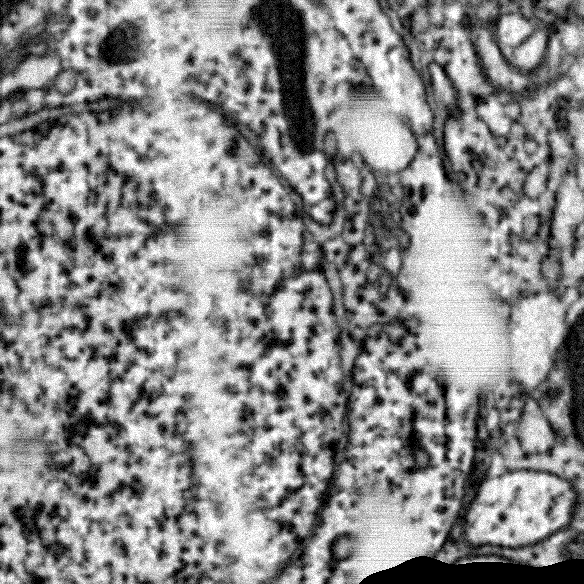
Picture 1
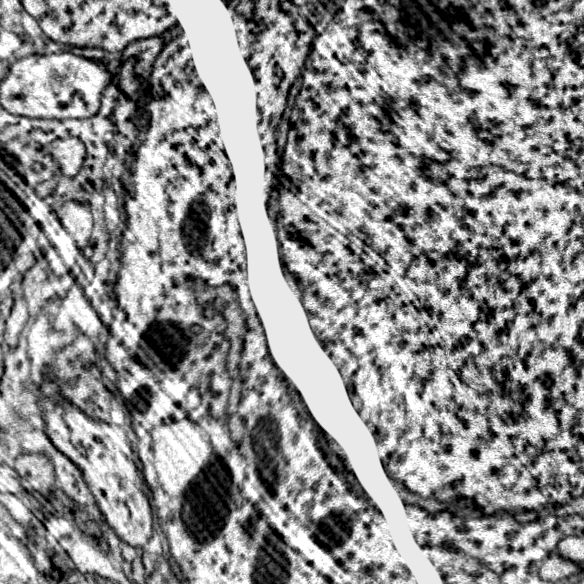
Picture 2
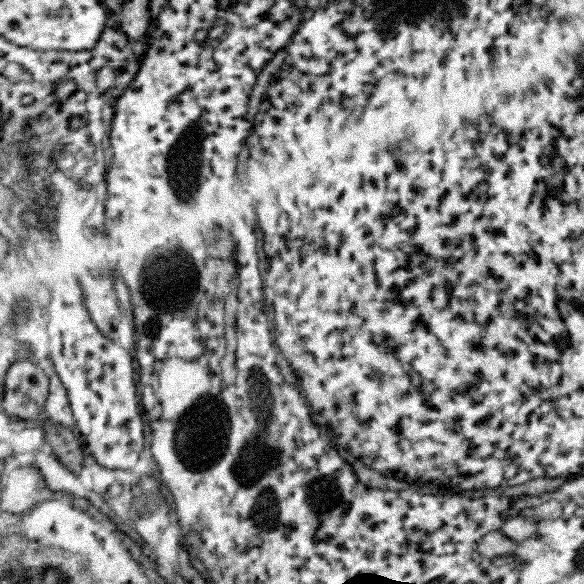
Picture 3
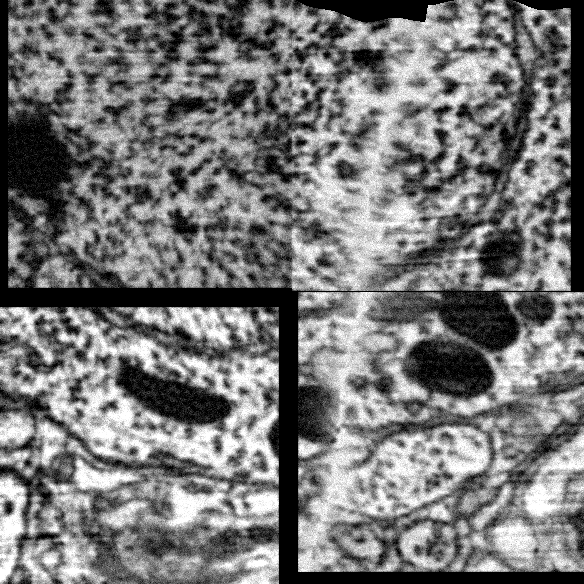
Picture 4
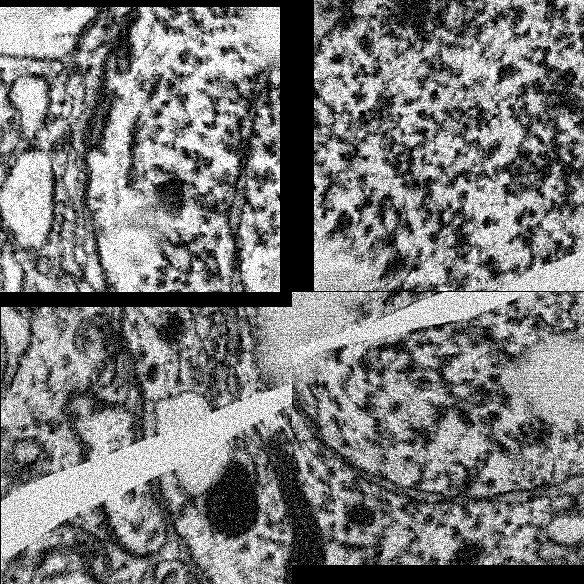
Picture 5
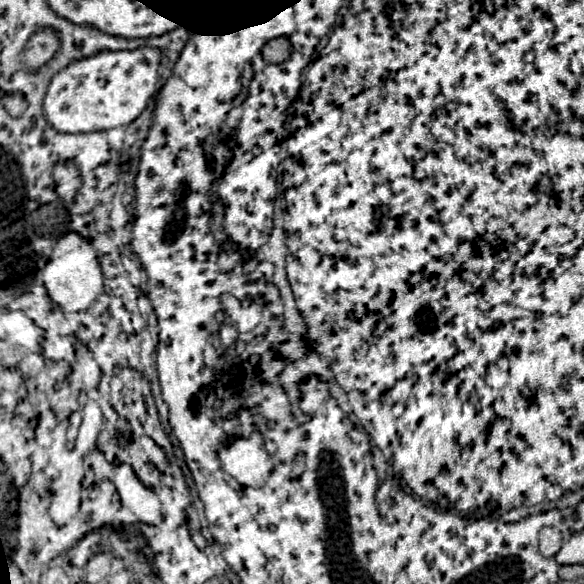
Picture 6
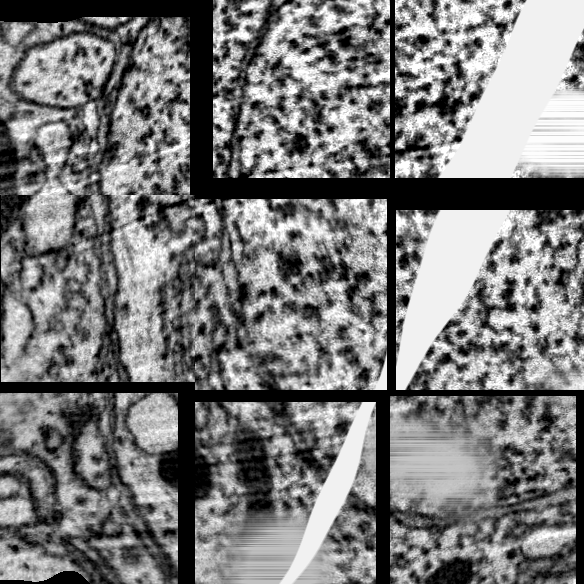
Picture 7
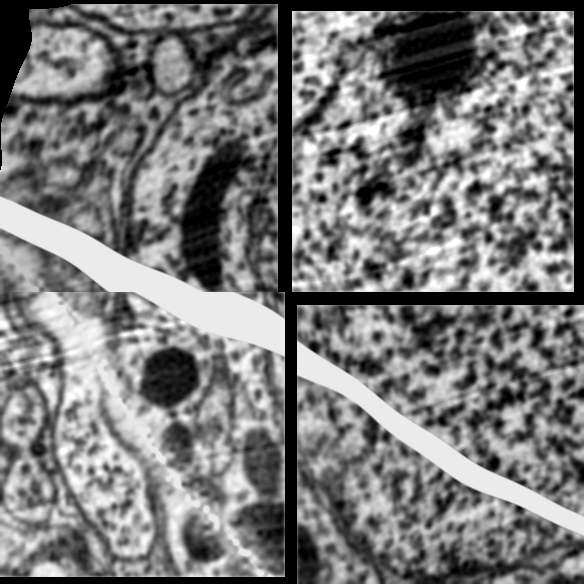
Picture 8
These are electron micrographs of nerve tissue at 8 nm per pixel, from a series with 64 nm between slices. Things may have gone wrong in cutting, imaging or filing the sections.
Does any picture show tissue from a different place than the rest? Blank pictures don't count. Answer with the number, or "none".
none

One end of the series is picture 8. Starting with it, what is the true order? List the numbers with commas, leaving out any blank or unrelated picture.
8, 4, 3, 2, 5, 7, 1, 6

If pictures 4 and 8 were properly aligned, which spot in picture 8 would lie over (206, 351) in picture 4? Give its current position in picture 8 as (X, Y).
(252, 253)

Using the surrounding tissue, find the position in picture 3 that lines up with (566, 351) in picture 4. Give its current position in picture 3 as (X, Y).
(225, 541)

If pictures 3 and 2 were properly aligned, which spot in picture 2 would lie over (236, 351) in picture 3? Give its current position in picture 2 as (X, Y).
(238, 400)

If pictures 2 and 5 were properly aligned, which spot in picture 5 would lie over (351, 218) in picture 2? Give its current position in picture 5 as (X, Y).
(339, 209)

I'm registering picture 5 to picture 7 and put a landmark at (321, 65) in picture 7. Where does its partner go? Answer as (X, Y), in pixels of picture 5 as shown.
(354, 99)

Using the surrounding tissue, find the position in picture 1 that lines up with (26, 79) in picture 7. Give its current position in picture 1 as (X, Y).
(573, 499)

